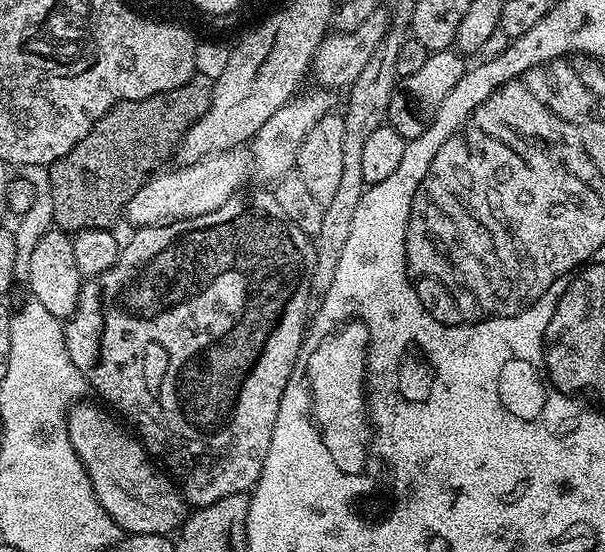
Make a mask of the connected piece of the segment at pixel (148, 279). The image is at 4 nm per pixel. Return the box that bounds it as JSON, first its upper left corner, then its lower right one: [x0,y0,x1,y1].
[64,190,316,508]

